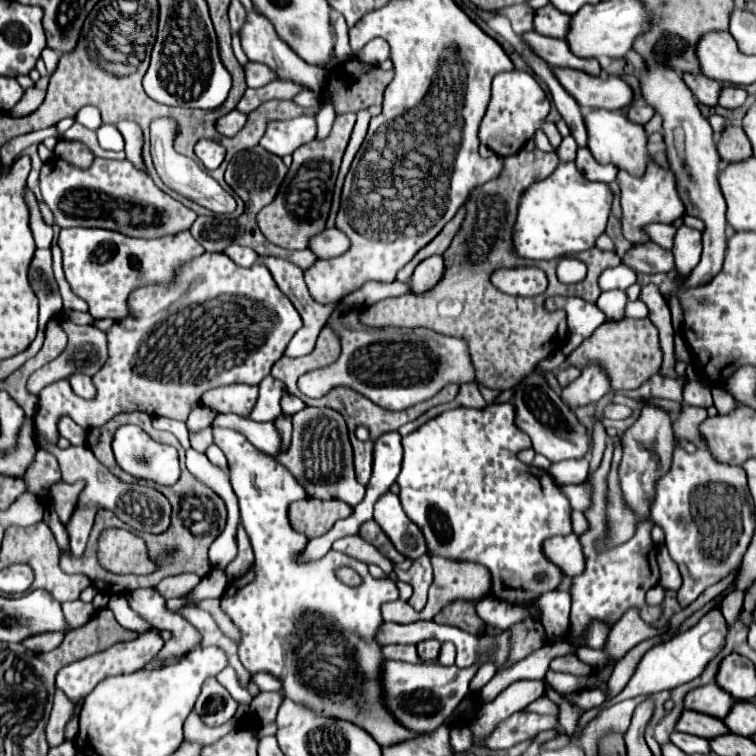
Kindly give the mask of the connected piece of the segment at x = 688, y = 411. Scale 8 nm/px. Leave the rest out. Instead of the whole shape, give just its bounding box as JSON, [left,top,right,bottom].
[674,406,706,444]

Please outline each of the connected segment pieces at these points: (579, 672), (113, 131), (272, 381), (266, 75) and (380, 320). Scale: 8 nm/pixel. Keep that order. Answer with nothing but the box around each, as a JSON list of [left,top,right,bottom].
[[550,654,592,676],[96,124,124,150],[252,376,284,422],[244,62,278,88],[362,150,620,392]]

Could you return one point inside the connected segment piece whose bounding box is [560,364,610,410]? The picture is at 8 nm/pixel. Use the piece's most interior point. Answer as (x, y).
(592, 384)

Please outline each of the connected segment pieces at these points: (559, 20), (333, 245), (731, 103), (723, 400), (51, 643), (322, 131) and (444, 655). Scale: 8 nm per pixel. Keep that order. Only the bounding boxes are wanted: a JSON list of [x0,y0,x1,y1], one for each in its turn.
[[534,6,570,38],[310,228,350,258],[718,86,746,108],[711,387,736,415],[22,632,64,652],[316,104,336,140],[438,642,456,666]]

